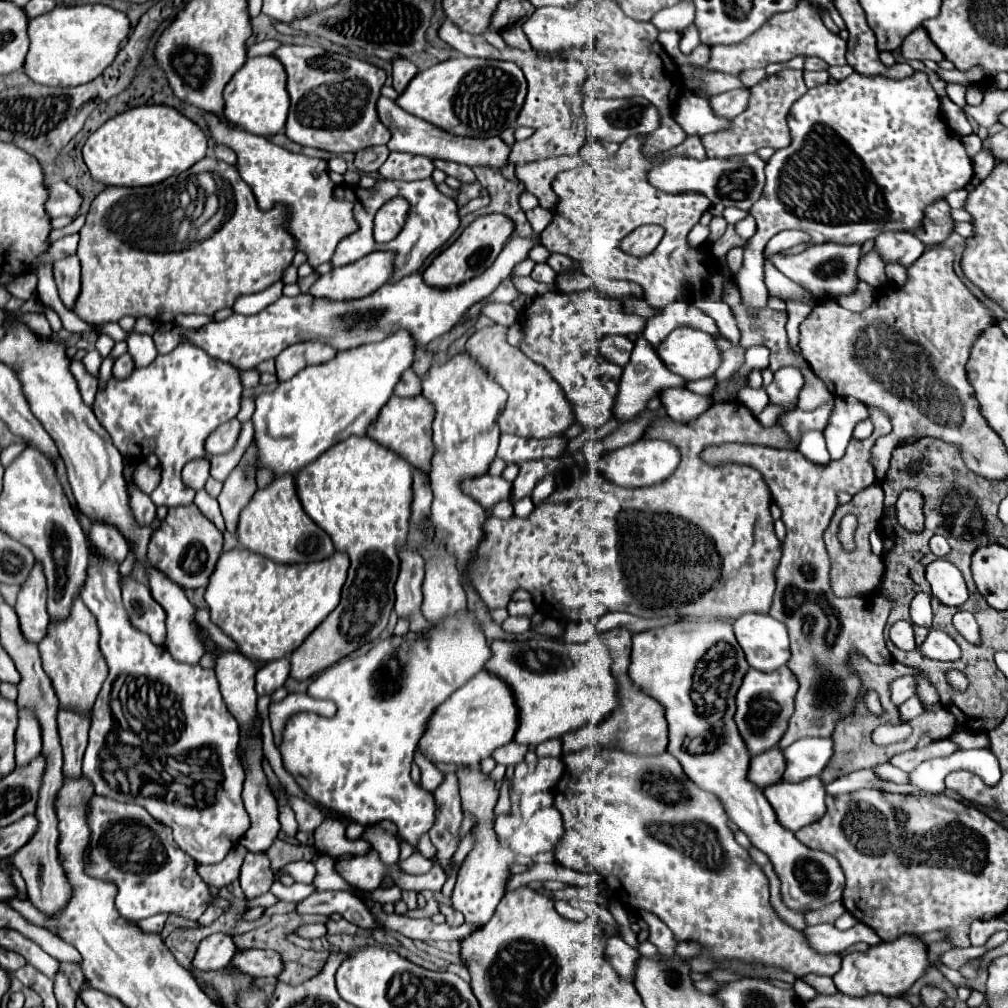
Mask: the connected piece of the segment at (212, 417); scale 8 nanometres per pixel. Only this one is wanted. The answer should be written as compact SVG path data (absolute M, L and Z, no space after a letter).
M183 343L181 347L175 347L167 355L157 355L155 361L147 367L135 369L129 379L117 381L111 379L105 387L105 391L97 393L93 411L101 425L109 431L115 447L121 451L121 455L133 457L133 459L145 459L149 453L155 453L162 467L161 483L151 493L151 499L156 506L177 507L193 503L196 492L183 485L181 469L187 461L205 457L203 441L207 435L217 429L221 423L227 423L235 419L241 407L241 369L237 369L231 363L219 361L203 353L199 347L191 343Z

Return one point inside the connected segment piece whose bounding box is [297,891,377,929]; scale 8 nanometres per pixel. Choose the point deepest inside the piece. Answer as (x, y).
(328, 902)

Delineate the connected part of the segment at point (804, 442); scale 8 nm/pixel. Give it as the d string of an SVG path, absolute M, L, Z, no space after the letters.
M805 431L799 441L799 451L817 465L825 465L829 461L829 451L821 431Z

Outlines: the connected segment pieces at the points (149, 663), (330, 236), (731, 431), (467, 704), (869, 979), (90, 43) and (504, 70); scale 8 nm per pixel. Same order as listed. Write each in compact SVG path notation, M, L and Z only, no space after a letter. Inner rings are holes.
M87 543L87 553L89 553L87 579L81 585L79 595L83 603L87 605L87 609L97 619L97 627L101 631L99 649L109 667L109 677L103 683L103 689L99 691L97 701L93 705L93 719L91 719L91 729L89 729L89 745L83 759L83 773L91 777L97 795L105 795L105 797L127 803L127 793L109 787L109 783L103 779L101 769L99 769L101 749L107 747L109 737L115 737L115 741L123 745L135 745L137 749L147 749L147 751L161 751L165 749L165 741L179 741L175 743L175 755L173 751L165 753L169 757L187 755L203 747L213 749L215 751L215 803L207 803L205 807L189 807L189 805L171 803L163 797L135 797L135 803L143 805L155 819L169 825L173 829L175 843L187 855L191 855L197 863L213 865L215 861L223 861L229 849L247 833L247 829L251 827L251 821L247 817L247 811L241 799L245 773L237 755L239 727L237 727L235 717L227 711L221 699L215 671L203 669L199 665L177 663L165 647L153 645L145 633L135 629L123 607L121 589L119 589L119 565L115 561L109 561L101 553L95 553L95 549L89 543ZM123 673L133 675L133 677L121 677ZM125 729L131 729L139 737L139 741L133 741L135 735Z
M203 111L203 115L209 127L209 135L215 139L215 143L225 145L237 153L239 175L253 189L257 205L261 209L271 209L275 203L285 203L291 211L287 229L297 239L297 249L307 253L309 263L313 267L319 267L321 263L329 261L341 237L353 233L357 225L351 213L353 205L349 201L333 199L335 183L325 173L325 161L301 153L291 153L279 145L273 145L265 137L235 129L227 121L223 121L219 113Z
M733 401L713 403L711 409L707 409L705 413L701 413L697 419L693 419L689 423L677 423L677 421L671 421L671 417L655 419L653 425L649 427L649 437L671 441L681 451L679 467L663 483L643 487L643 489L627 489L627 487L619 487L615 483L609 483L609 487L597 487L597 485L589 485L587 481L567 481L565 487L559 487L559 491L553 491L551 497L547 497L539 507L535 507L535 511L531 513L529 519L501 521L494 516L488 517L483 525L483 541L477 547L475 561L471 561L471 565L469 565L471 567L469 573L471 573L473 587L479 591L481 599L485 601L485 605L489 609L507 607L513 593L517 589L525 589L531 593L535 609L545 619L553 619L557 623L567 623L567 625L569 623L585 623L583 621L584 615L594 616L595 621L611 611L627 611L627 613L633 613L639 617L665 617L667 613L671 613L671 615L681 615L681 617L699 617L699 619L705 617L707 621L711 621L711 619L737 619L745 613L769 613L771 597L775 591L775 569L781 559L781 543L775 537L773 519L769 513L769 505L771 505L769 489L763 487L763 479L755 469L751 469L747 465L733 465L733 463L721 465L721 467L711 467L705 461L701 461L699 453L703 451L703 447L709 447L713 443L727 443L727 441L767 445L767 447L775 447L775 449L797 449L795 441L791 437L787 437L787 433L779 425L763 427L757 421L757 417L747 407L743 407L743 403L733 403Z
M479 671L463 687L459 687L447 701L435 709L429 717L425 733L419 739L419 753L431 763L453 763L453 765L479 765L497 747L509 743L517 729L517 707L507 691L507 685L499 683L487 671Z
M901 935L895 941L889 943L883 941L879 945L871 945L865 952L846 954L842 961L841 969L833 975L833 981L841 993L857 995L857 997L867 993L901 995L929 969L929 949L919 937Z
M105 5L55 7L53 11L29 21L29 53L23 71L31 81L47 87L77 87L93 81L119 53L121 41L129 35L125 13Z
M457 57L437 63L421 73L405 87L395 103L407 113L459 137L497 137L515 125L523 107L527 81L523 71L507 61Z

